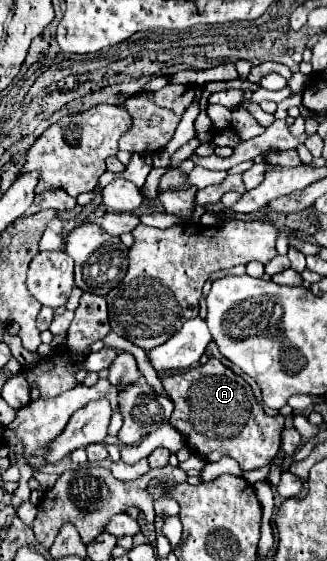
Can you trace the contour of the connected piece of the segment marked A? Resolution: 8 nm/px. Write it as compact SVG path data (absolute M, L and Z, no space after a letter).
M209 358L203 366L193 366L179 374L161 374L159 378L163 390L175 402L175 412L169 420L171 426L183 436L189 450L205 462L231 456L239 462L241 470L255 470L267 466L279 452L279 432L285 418L281 414L265 414L249 384L217 358Z

